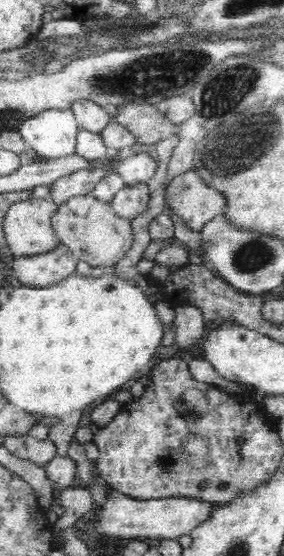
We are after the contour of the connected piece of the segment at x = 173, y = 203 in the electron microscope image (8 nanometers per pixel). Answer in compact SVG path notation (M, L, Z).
M196 170L179 174L168 188L170 207L182 221L200 232L206 222L225 213L228 206L226 196L210 187Z

